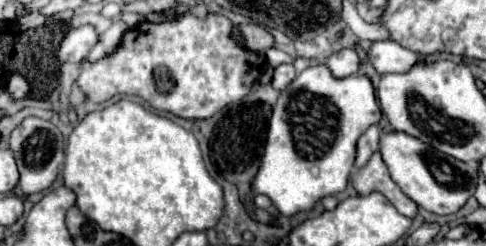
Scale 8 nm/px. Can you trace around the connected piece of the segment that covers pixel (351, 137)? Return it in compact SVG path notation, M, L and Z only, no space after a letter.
M324 63L308 67L280 93L274 105L264 159L252 183L254 191L268 195L284 215L308 211L322 197L344 191L354 169L356 143L380 119L368 75L336 79Z

